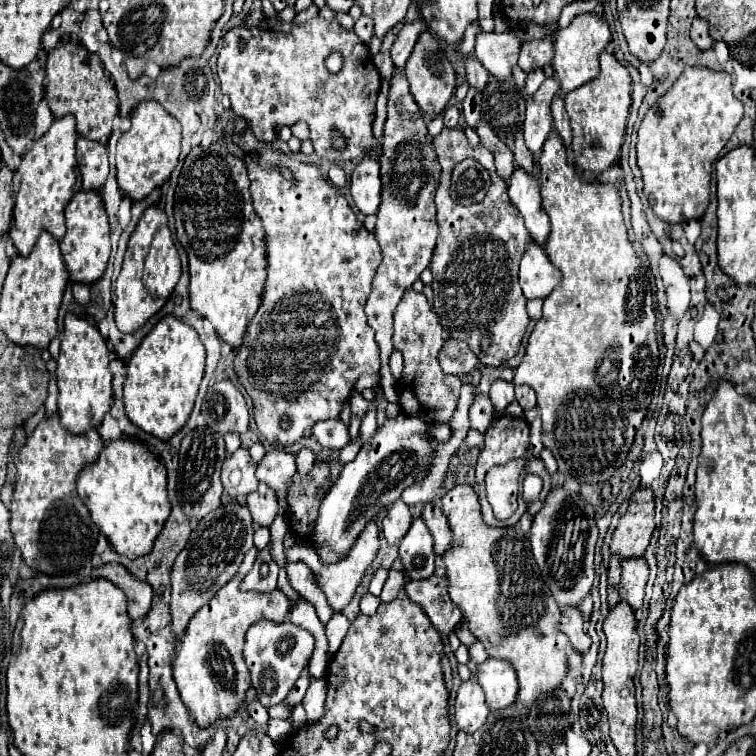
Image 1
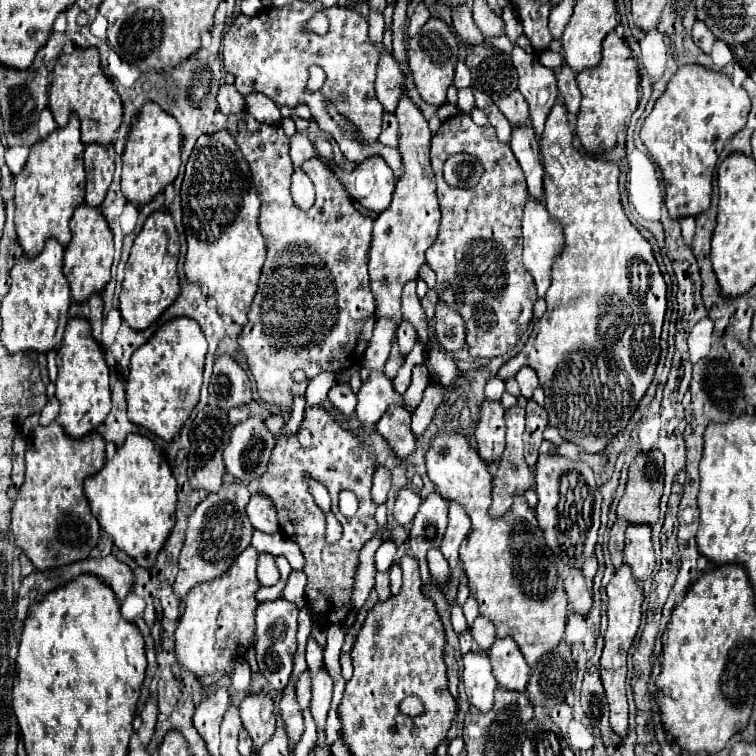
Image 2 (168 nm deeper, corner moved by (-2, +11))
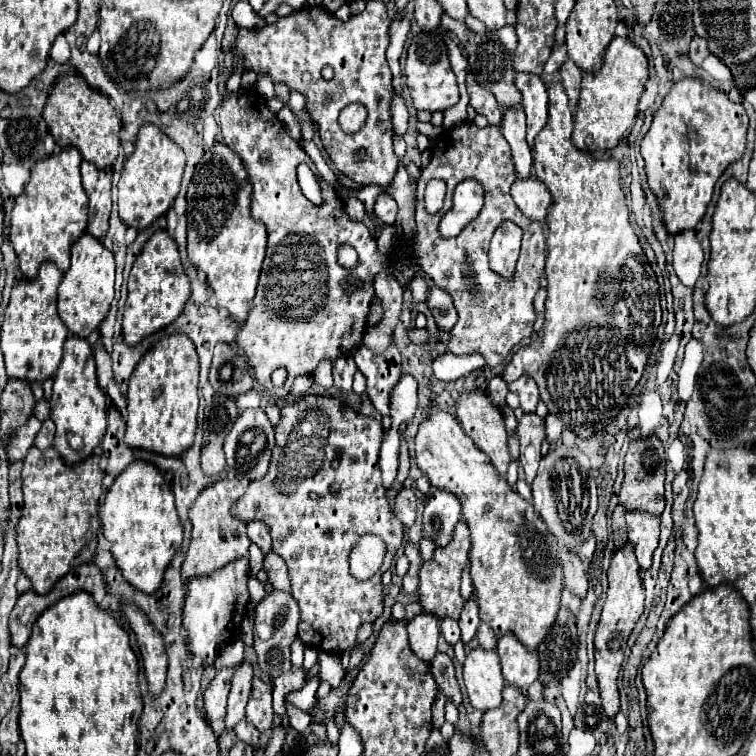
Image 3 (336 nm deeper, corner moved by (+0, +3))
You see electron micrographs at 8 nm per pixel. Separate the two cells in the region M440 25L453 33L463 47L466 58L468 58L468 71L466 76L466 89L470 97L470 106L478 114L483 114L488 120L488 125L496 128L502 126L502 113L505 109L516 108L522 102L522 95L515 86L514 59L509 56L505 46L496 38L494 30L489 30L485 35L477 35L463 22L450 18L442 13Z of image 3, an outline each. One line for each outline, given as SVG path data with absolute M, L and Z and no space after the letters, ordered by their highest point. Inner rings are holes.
M442 13L440 16L440 25L459 38L463 52L465 52L466 58L468 58L468 71L474 75L477 83L480 83L484 89L489 89L492 92L502 111L508 108L516 108L517 105L521 104L522 95L514 83L514 59L509 56L510 54L508 54L505 46L496 38L494 30L489 30L485 35L477 35L471 32L466 24L453 20L445 13Z
M470 72L466 76L466 89L470 97L470 106L475 109L475 112L483 114L488 120L488 125L500 129L503 111L496 98L493 97L492 92L477 83L474 75Z

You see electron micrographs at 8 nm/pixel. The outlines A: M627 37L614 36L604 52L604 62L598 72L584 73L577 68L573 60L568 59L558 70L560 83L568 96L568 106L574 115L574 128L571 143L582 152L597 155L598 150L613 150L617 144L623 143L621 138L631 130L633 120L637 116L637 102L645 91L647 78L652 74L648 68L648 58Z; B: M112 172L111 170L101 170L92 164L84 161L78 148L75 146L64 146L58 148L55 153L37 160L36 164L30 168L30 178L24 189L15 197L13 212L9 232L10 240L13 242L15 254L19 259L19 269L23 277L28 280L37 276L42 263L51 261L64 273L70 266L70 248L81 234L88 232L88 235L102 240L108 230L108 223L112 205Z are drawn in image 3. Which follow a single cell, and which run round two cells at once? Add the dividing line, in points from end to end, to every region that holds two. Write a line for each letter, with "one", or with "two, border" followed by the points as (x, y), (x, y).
A: two, border (583, 72), (579, 94), (575, 115)
B: two, border (82, 159), (79, 164), (79, 171), (82, 187), (87, 197), (86, 230)

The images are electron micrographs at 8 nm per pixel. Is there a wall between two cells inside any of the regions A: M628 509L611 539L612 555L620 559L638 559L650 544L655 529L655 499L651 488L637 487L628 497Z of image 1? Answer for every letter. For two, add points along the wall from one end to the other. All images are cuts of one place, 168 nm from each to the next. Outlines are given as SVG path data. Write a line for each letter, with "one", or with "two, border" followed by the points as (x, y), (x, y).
A: one

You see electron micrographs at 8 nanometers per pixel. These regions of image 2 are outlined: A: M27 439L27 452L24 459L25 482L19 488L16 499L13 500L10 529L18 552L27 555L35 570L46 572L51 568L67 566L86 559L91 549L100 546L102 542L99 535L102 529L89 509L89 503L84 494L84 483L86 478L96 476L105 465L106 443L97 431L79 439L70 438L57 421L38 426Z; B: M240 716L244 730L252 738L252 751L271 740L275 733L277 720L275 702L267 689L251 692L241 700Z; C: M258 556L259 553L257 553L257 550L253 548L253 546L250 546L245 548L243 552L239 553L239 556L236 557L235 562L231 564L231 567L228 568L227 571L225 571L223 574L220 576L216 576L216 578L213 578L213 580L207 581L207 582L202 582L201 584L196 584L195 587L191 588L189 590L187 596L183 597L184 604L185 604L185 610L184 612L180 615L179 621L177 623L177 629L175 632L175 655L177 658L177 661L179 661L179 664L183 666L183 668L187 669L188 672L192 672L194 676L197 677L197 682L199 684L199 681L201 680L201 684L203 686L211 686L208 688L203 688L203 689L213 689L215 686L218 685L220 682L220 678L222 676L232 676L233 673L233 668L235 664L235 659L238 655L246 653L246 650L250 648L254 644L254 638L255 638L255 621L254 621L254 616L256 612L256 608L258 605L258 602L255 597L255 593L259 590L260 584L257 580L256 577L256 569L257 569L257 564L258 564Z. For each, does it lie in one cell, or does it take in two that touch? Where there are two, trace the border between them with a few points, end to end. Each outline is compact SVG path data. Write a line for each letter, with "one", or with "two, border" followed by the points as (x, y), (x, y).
A: one
B: one
C: one

